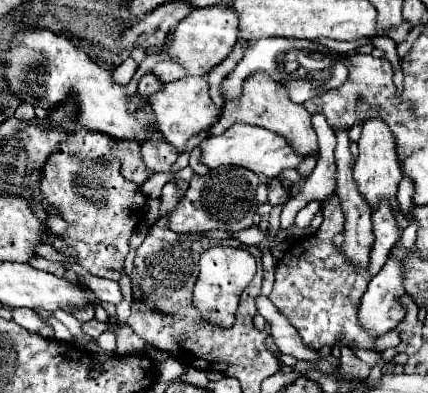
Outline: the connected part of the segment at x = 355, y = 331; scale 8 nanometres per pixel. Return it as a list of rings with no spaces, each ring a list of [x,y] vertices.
[[[336,195],[324,203],[324,221],[320,229],[308,237],[300,239],[276,265],[276,281],[270,293],[274,307],[294,325],[302,341],[320,349],[322,345],[358,345],[364,349],[374,349],[372,337],[366,337],[366,331],[358,325],[358,305],[370,281],[368,269],[356,271],[350,261],[344,257],[342,249],[332,245],[332,237],[344,231],[344,213]]]

